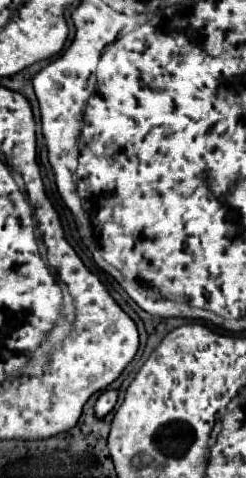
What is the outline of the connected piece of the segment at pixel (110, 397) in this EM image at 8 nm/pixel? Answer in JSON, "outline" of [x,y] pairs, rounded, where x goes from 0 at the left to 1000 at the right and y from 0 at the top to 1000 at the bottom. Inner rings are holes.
{"outline":[[[427,818],[386,843],[386,868],[419,877],[467,851],[467,843],[476,843],[476,818]]]}

